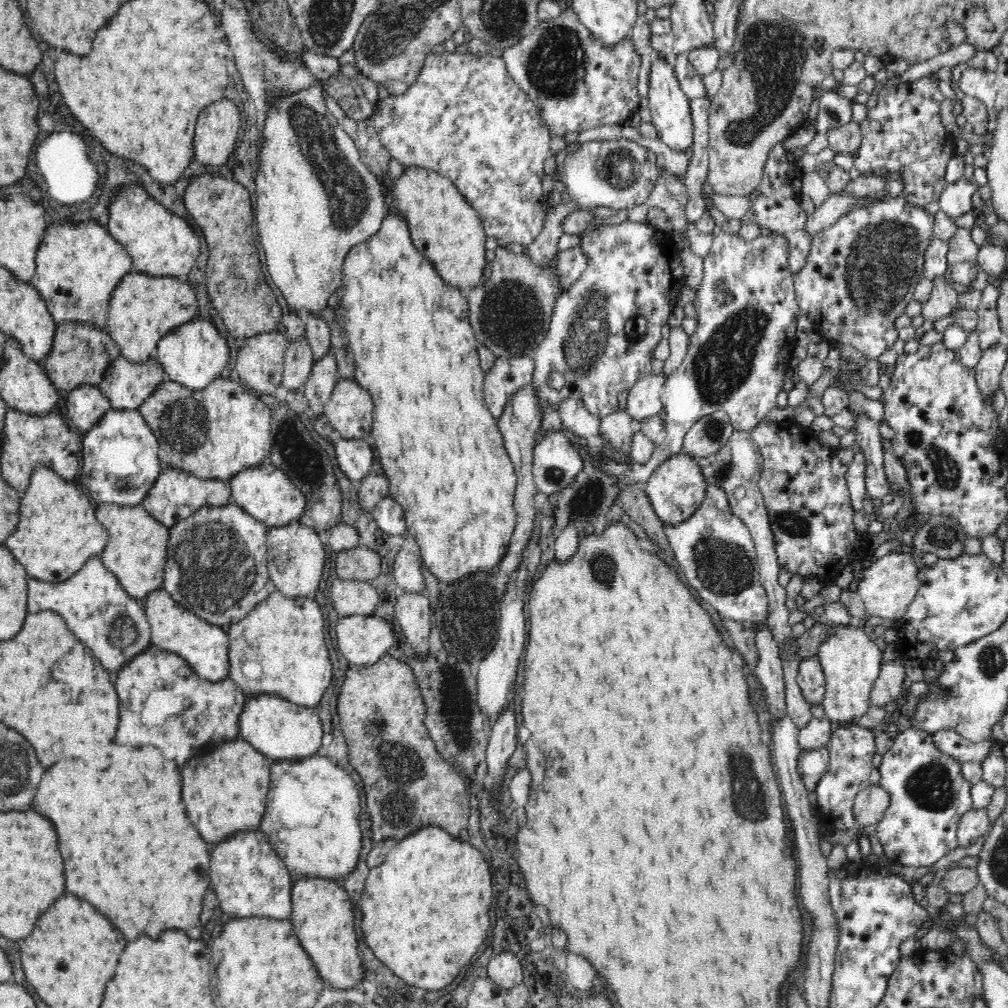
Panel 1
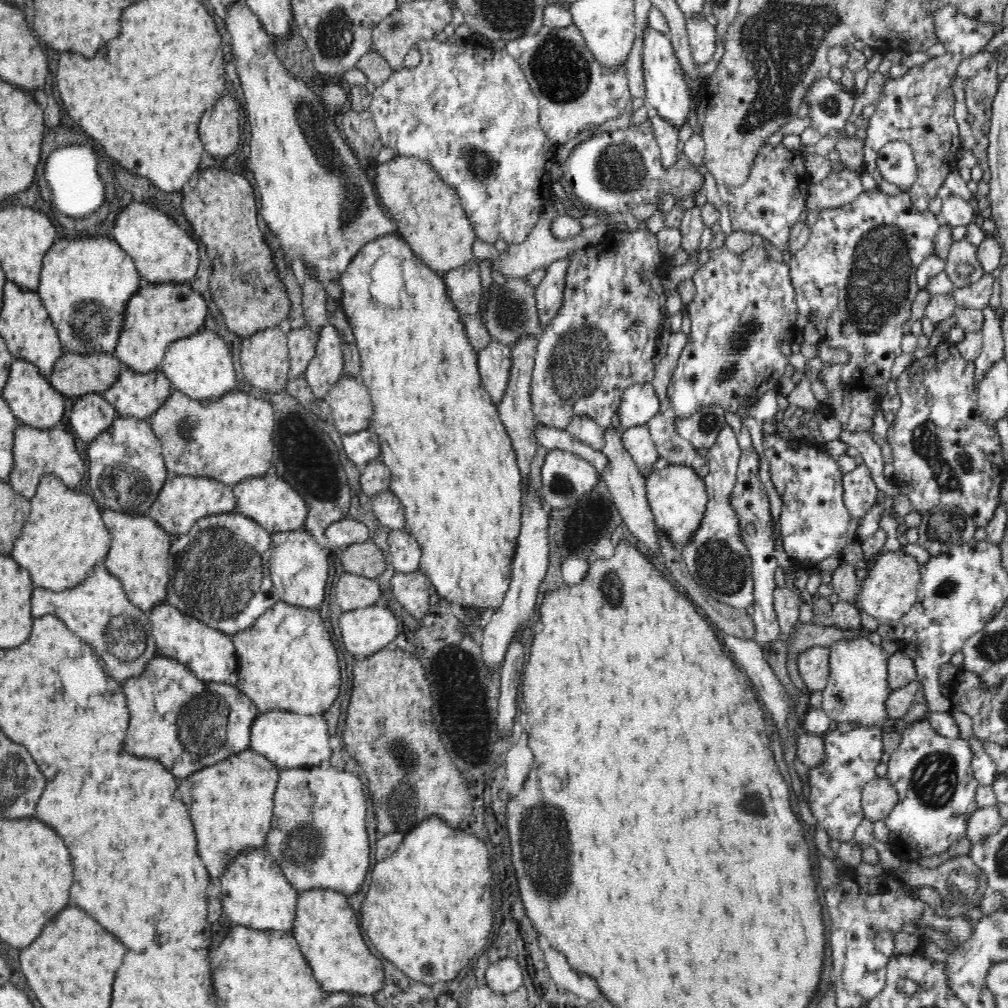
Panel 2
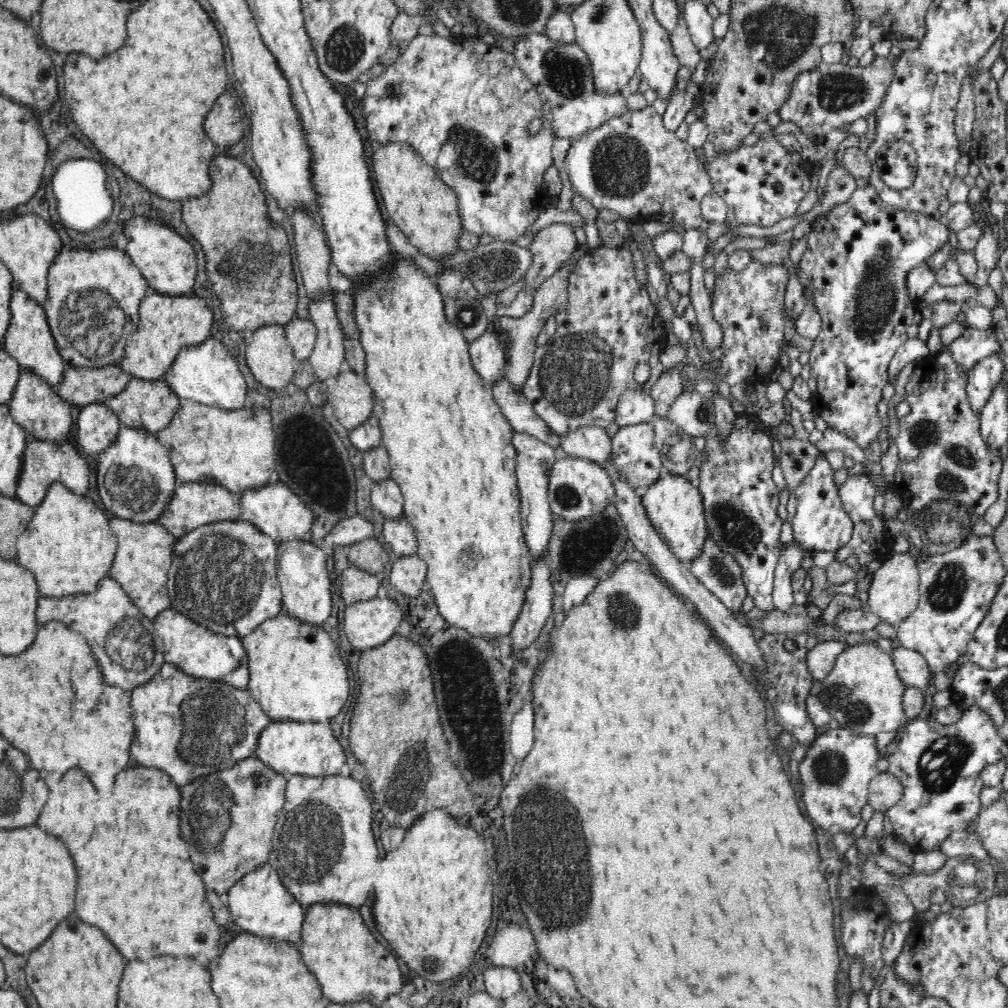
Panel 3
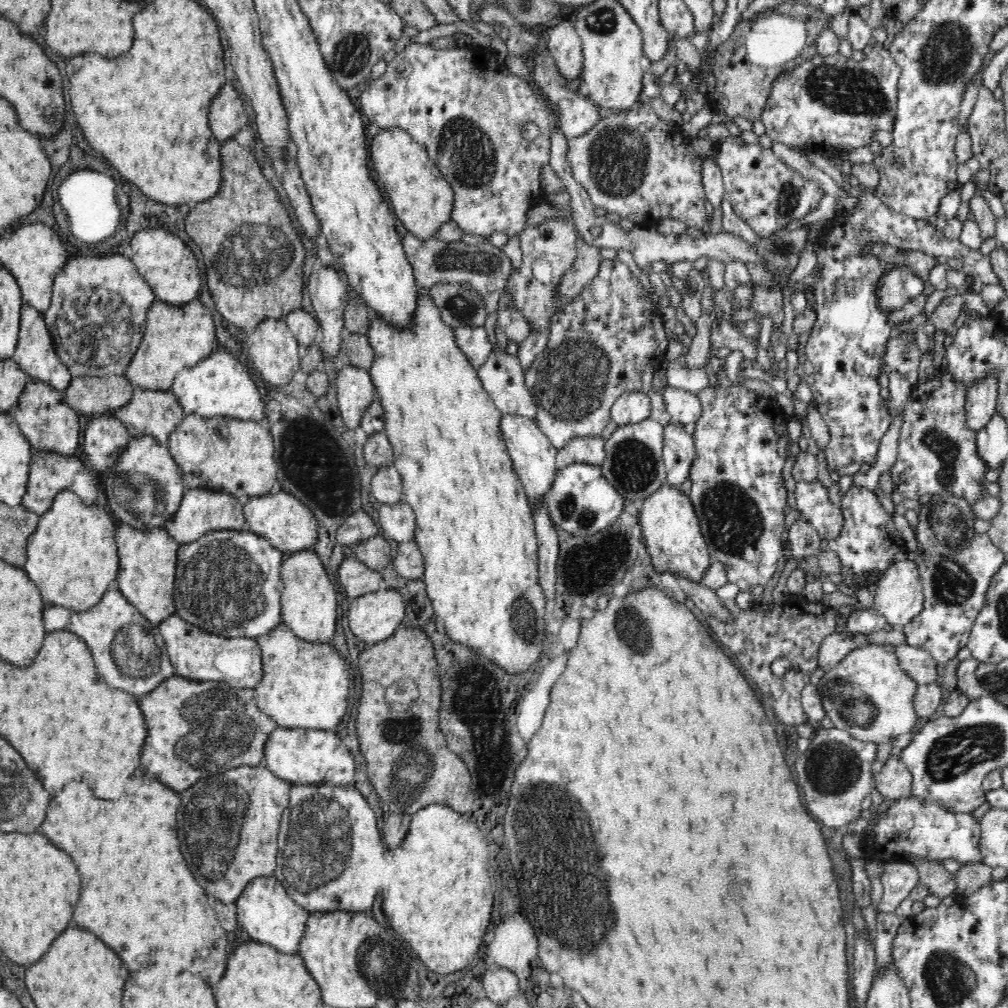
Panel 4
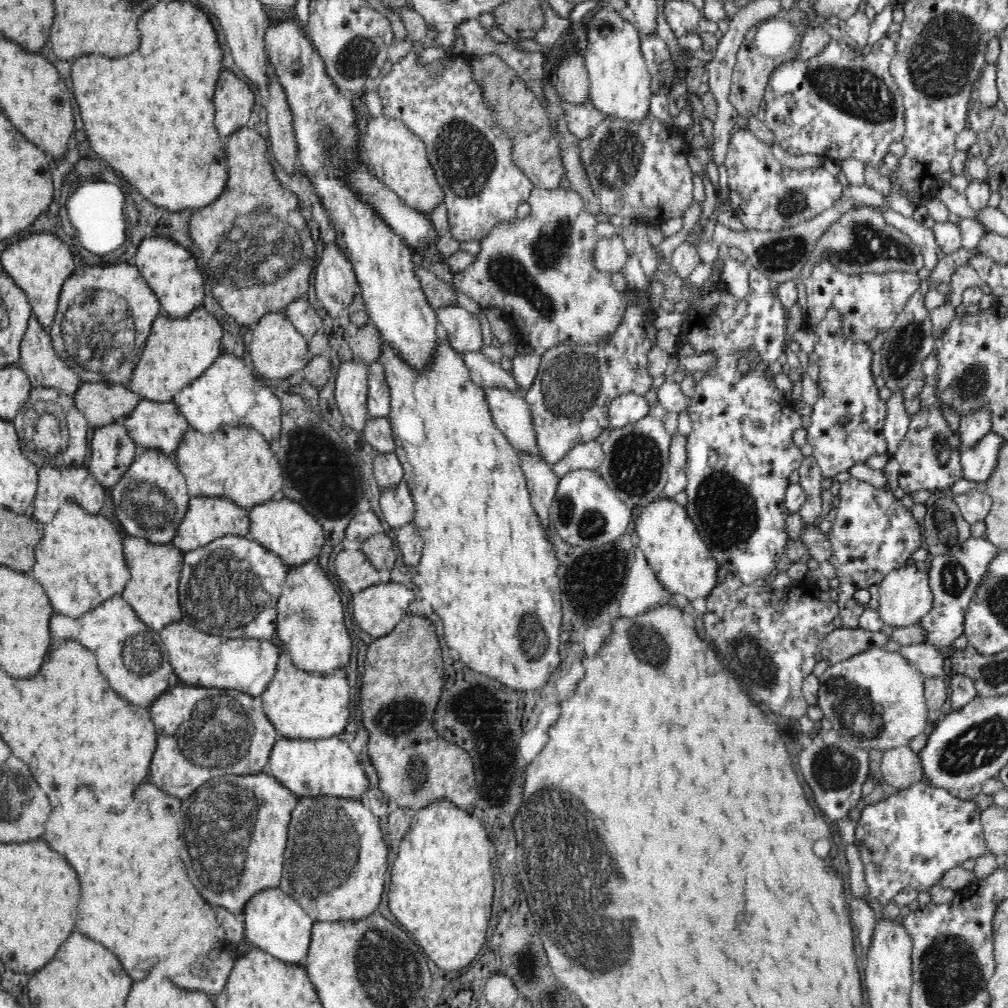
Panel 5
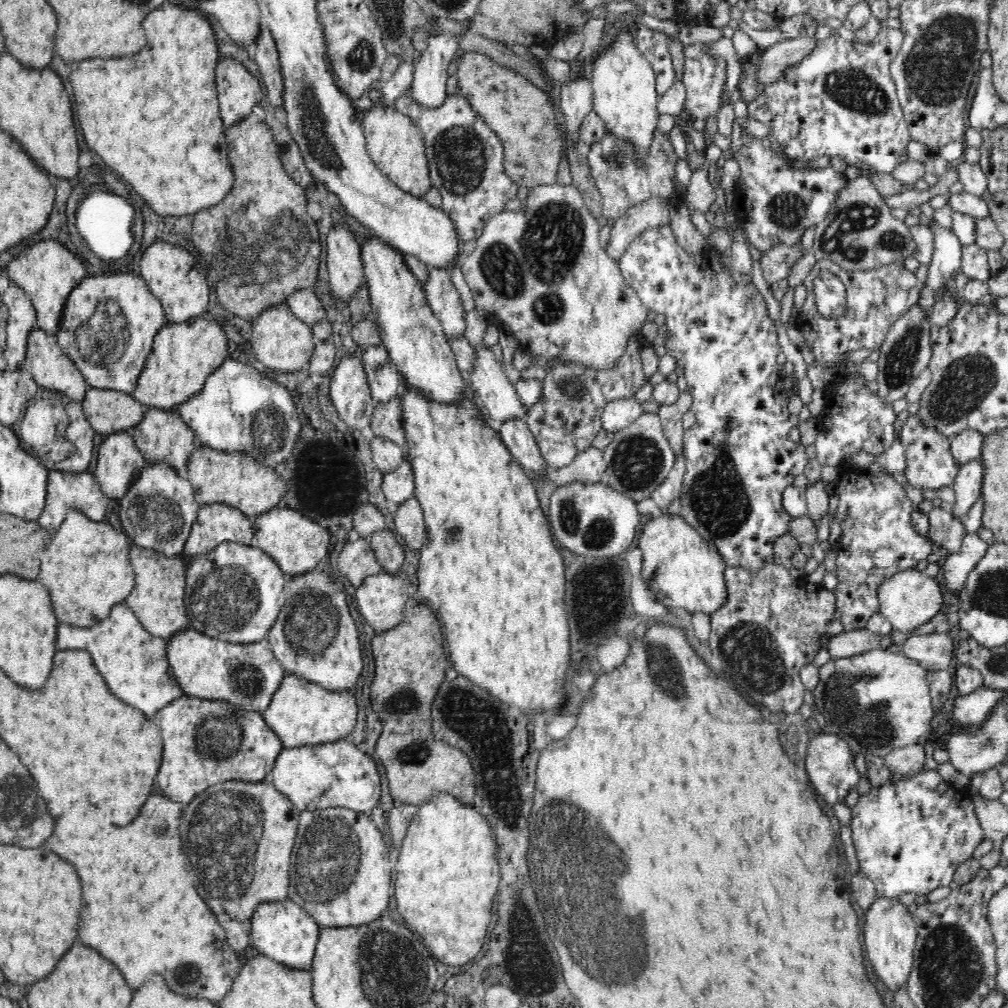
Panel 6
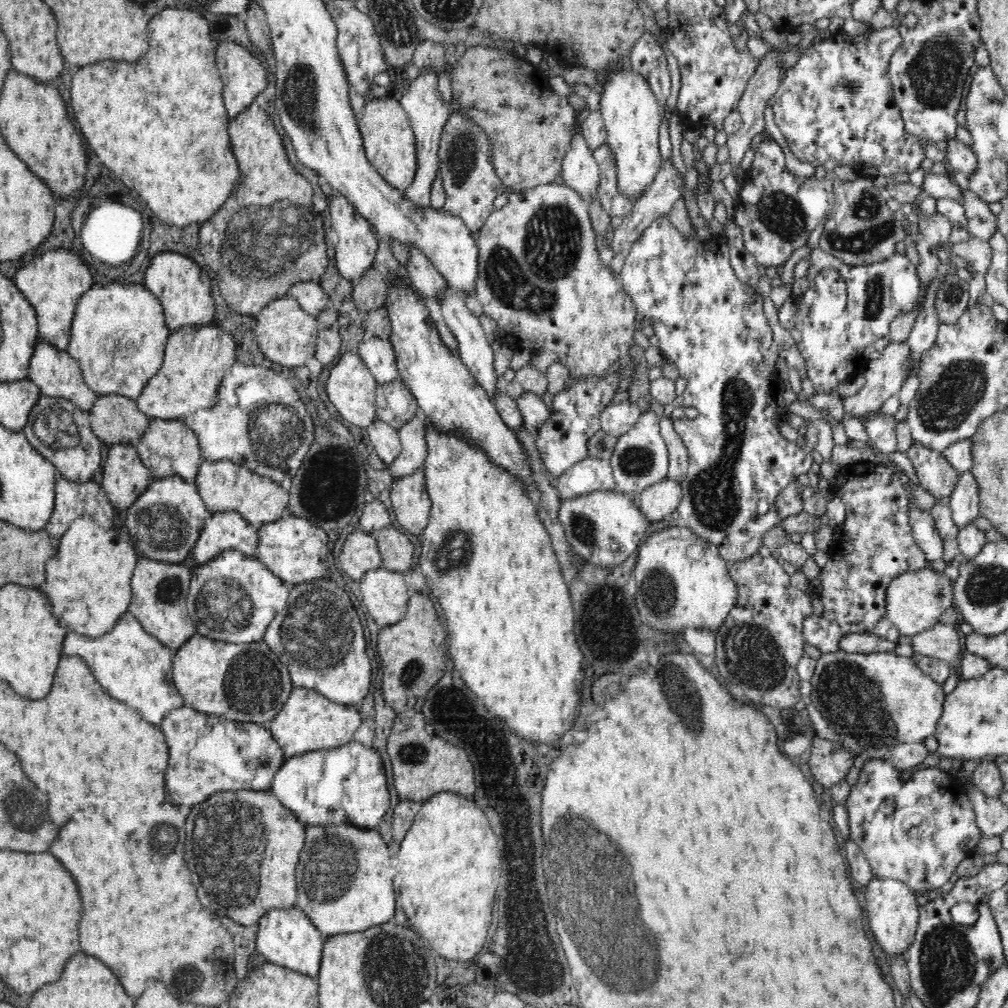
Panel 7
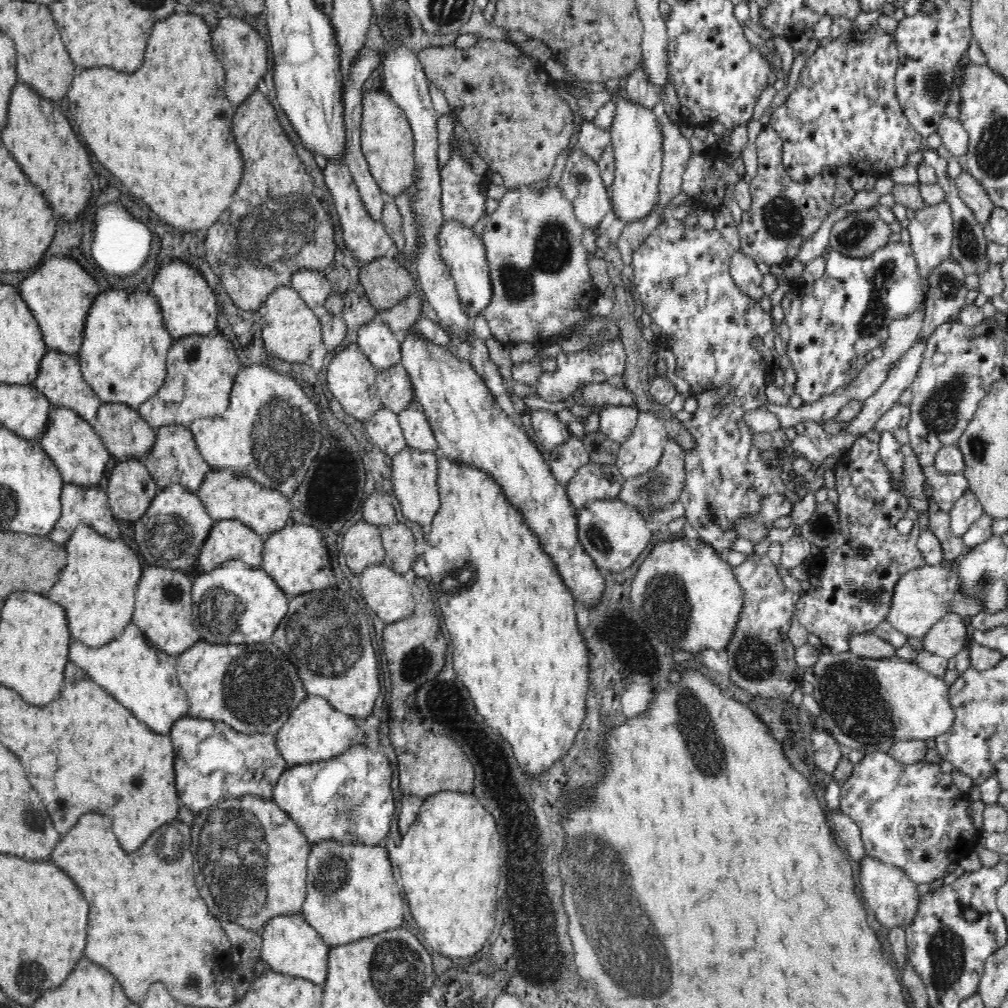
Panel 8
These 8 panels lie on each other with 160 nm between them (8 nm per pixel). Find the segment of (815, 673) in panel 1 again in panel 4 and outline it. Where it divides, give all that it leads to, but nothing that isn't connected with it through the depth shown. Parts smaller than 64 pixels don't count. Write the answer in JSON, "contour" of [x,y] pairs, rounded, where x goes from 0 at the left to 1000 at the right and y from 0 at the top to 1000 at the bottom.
{"contour":[[[836,625],[817,632],[812,645],[812,661],[817,667],[825,665],[845,645],[861,640],[859,630]]]}

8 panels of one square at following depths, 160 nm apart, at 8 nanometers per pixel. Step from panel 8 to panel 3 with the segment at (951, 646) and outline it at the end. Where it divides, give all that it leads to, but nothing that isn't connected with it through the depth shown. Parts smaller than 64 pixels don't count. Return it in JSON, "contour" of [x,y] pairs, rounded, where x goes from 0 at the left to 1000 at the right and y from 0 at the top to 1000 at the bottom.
{"contour":[[[890,642],[884,647],[889,669],[900,681],[909,681],[919,684],[926,673],[921,664],[919,654],[913,648],[897,643]]]}

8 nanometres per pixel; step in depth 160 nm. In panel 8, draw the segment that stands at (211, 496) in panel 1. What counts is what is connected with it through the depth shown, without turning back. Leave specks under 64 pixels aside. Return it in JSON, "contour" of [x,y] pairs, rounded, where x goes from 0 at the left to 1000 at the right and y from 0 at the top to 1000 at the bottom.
{"contour":[[[232,515],[214,516],[193,559],[198,567],[212,565],[224,557],[240,557],[256,563],[263,535]]]}

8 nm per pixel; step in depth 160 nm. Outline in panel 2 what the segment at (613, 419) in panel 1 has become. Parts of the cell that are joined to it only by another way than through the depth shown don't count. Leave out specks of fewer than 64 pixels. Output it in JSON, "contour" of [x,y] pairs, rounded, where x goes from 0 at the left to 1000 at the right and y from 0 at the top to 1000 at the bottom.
{"contour":[[[601,423],[599,424],[599,436],[596,447],[603,453],[602,465],[596,470],[596,474],[600,476],[603,486],[607,492],[609,500],[612,502],[617,515],[621,519],[628,534],[639,538],[651,552],[653,549],[653,535],[651,535],[651,525],[649,511],[647,510],[643,495],[642,486],[640,483],[640,474],[635,471],[634,464],[630,461],[626,450],[618,444],[616,431],[618,429],[616,423]]]}

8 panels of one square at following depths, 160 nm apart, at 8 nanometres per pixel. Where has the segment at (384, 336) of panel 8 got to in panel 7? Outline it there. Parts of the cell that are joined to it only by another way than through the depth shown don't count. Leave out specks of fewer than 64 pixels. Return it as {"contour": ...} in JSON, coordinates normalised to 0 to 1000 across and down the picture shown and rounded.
{"contour":[[[362,335],[355,342],[354,350],[367,366],[374,382],[389,379],[395,374],[393,352],[386,336]]]}

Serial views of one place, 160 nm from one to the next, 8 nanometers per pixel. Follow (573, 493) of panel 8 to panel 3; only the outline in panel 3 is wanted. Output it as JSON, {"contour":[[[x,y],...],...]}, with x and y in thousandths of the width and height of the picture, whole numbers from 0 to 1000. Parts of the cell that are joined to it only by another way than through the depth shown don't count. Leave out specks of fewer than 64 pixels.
{"contour":[[[576,423],[557,434],[558,450],[587,456],[598,460],[606,451],[606,436],[601,426],[591,423]]]}

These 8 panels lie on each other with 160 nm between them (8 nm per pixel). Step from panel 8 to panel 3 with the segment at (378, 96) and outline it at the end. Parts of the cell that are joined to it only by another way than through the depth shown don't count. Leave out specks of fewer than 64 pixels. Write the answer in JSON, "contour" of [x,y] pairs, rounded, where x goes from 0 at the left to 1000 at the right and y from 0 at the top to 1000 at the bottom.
{"contour":[[[392,141],[379,144],[377,149],[371,150],[369,155],[369,167],[371,167],[371,179],[375,185],[375,190],[379,195],[385,219],[393,223],[402,233],[406,242],[409,242],[422,255],[429,258],[438,258],[440,254],[448,254],[456,246],[455,237],[460,228],[452,191],[438,178],[435,172],[413,153],[410,146],[403,142]]]}

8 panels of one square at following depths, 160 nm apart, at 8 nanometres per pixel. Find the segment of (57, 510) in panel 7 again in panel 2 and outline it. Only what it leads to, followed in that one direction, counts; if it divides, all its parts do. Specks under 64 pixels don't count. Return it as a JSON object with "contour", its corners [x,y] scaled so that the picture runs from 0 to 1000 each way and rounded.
{"contour":[[[22,419],[14,426],[13,462],[8,478],[23,493],[30,495],[38,484],[38,478],[45,470],[61,474],[65,482],[73,484],[85,470],[85,460],[75,443],[75,435],[61,421],[53,426],[35,426]]]}

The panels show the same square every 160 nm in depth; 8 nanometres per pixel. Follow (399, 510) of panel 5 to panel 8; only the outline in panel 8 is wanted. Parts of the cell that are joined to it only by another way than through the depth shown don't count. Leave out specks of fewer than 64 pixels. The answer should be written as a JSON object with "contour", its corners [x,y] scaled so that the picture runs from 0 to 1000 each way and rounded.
{"contour":[[[412,397],[394,411],[397,425],[399,426],[403,442],[410,443],[416,447],[434,448],[434,437],[428,426],[427,420],[421,411],[421,406],[417,400]]]}

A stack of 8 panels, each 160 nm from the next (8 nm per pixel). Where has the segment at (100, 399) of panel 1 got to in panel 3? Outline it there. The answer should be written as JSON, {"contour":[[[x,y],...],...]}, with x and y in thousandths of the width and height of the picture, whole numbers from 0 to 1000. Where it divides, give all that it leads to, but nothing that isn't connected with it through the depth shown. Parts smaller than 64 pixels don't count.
{"contour":[[[104,400],[81,403],[75,417],[74,440],[81,442],[85,450],[98,452],[119,429],[121,421],[115,410]]]}

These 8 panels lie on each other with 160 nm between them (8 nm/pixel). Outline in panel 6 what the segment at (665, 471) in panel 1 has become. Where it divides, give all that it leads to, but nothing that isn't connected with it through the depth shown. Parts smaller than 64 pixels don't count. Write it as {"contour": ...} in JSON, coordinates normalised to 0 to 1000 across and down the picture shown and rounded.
{"contour":[[[660,505],[657,511],[641,519],[630,540],[637,544],[638,561],[636,570],[650,592],[659,601],[679,603],[683,607],[706,609],[720,597],[719,563],[714,549],[699,534],[681,519],[677,511],[666,511]]]}

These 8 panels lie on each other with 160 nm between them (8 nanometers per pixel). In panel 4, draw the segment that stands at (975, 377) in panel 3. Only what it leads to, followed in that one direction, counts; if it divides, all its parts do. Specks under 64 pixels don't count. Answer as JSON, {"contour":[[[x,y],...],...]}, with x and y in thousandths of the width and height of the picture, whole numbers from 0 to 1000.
{"contour":[[[982,373],[958,385],[958,419],[962,426],[970,428],[978,423],[990,406],[990,379]]]}

